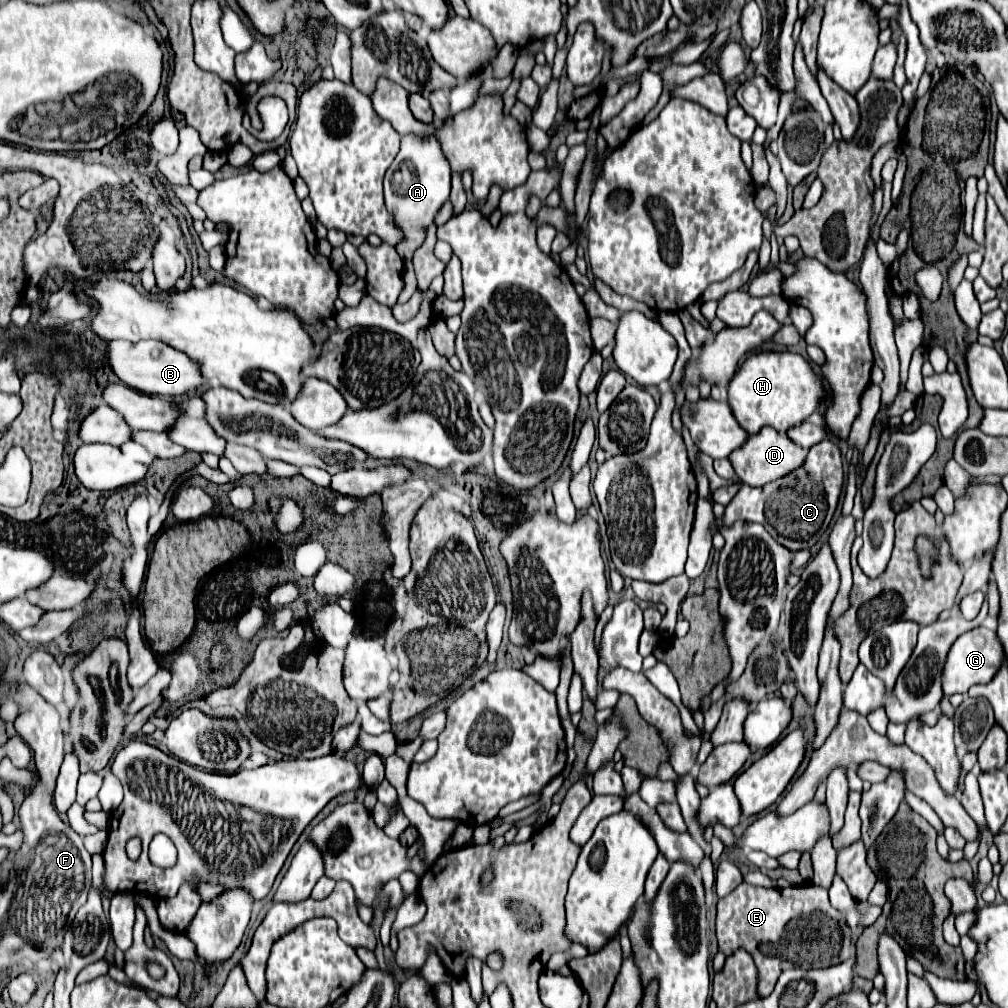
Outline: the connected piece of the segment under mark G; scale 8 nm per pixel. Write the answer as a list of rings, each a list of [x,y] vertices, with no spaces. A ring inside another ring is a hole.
[[[977,626],[965,634],[961,634],[955,642],[955,646],[951,648],[951,654],[947,656],[947,666],[943,672],[943,690],[945,694],[967,694],[967,690],[975,684],[987,684],[993,680],[993,676],[999,672],[1001,666],[1007,664],[1007,656],[1003,650],[1003,644],[997,638],[997,632],[985,628],[985,626]]]

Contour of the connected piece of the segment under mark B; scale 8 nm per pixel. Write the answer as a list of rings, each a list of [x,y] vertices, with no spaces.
[[[111,340],[107,342],[107,360],[113,372],[131,388],[155,394],[155,396],[181,396],[191,390],[199,390],[205,386],[205,376],[201,372],[199,362],[187,358],[185,352],[173,350],[171,346],[159,340],[141,340],[137,344],[127,340]]]

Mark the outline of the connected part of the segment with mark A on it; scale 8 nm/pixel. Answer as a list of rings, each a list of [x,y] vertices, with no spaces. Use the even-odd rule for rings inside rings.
[[[411,136],[401,138],[401,150],[385,176],[385,206],[391,212],[393,224],[403,232],[403,240],[395,246],[397,254],[409,262],[415,250],[425,242],[427,228],[435,224],[439,208],[447,202],[451,188],[451,168],[443,158],[441,146],[435,138],[421,140]]]

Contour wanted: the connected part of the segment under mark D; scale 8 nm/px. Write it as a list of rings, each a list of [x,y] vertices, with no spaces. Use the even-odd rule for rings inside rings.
[[[765,426],[759,434],[753,434],[747,442],[747,446],[743,446],[743,450],[735,450],[735,454],[731,454],[731,464],[737,472],[737,476],[749,484],[749,486],[765,486],[773,480],[779,480],[787,474],[791,474],[793,470],[797,470],[799,466],[803,466],[807,458],[807,450],[797,446],[787,434],[777,432],[771,426]]]

